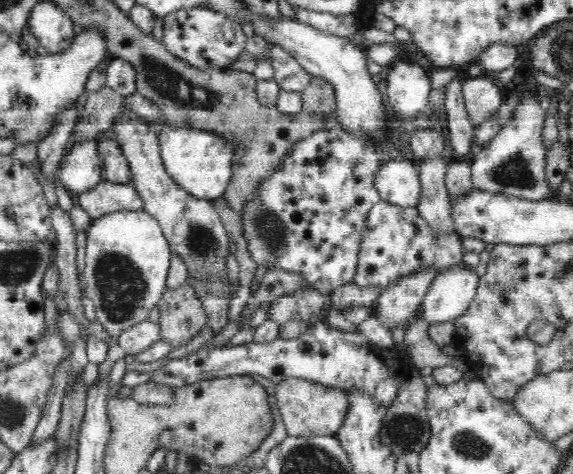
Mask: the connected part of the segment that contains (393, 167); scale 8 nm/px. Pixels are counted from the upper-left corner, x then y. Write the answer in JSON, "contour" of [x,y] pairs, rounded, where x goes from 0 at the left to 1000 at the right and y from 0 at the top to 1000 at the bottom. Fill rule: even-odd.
{"contour":[[[693,333],[670,342],[653,371],[653,395],[663,422],[695,437],[726,437],[735,386],[719,333]]]}

